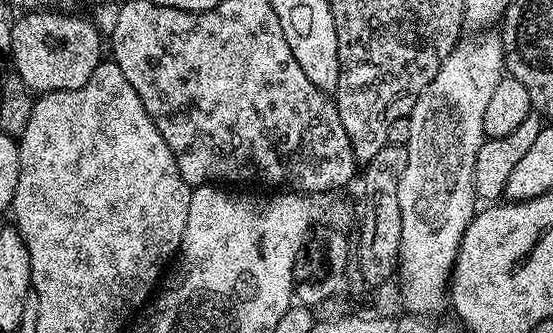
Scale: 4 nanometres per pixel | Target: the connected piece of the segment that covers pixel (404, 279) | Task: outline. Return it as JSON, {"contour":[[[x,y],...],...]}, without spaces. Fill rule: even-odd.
{"contour":[[[479,33],[476,39],[467,39],[464,38],[460,41],[457,46],[451,50],[449,53],[449,57],[445,57],[445,61],[441,65],[441,69],[437,69],[437,77],[433,77],[433,81],[429,81],[429,85],[425,85],[425,89],[423,92],[419,94],[417,97],[417,101],[413,105],[413,109],[411,110],[411,114],[409,116],[409,139],[406,143],[407,149],[407,160],[405,161],[405,169],[401,173],[401,177],[399,178],[399,184],[397,185],[397,205],[401,205],[401,249],[399,250],[399,269],[397,272],[398,279],[397,284],[399,283],[399,295],[403,298],[403,307],[402,310],[404,312],[413,314],[413,315],[426,315],[428,317],[438,316],[439,311],[447,311],[449,307],[449,280],[451,277],[451,271],[455,268],[455,262],[457,261],[457,253],[459,252],[459,246],[461,245],[461,237],[465,237],[465,229],[469,229],[469,225],[471,224],[471,218],[477,214],[477,206],[475,207],[475,203],[477,204],[477,196],[475,194],[475,186],[473,185],[473,165],[477,161],[477,149],[481,149],[481,145],[484,141],[483,134],[483,126],[485,125],[485,109],[489,106],[489,100],[491,100],[491,96],[495,90],[497,90],[497,85],[503,80],[505,77],[505,64],[503,61],[503,41],[502,38],[498,34],[495,35],[481,35],[485,33]]]}

